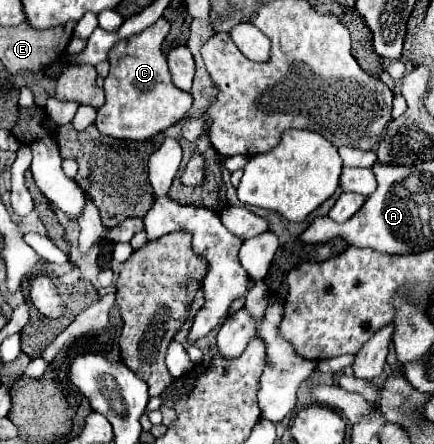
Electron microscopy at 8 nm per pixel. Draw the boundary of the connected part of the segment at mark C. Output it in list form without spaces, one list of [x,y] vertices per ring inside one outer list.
[[[161,16],[143,32],[117,42],[109,50],[109,76],[105,78],[105,104],[97,110],[95,126],[101,134],[117,140],[145,142],[187,116],[191,94],[175,88],[161,52],[161,44],[169,32],[169,22]]]

